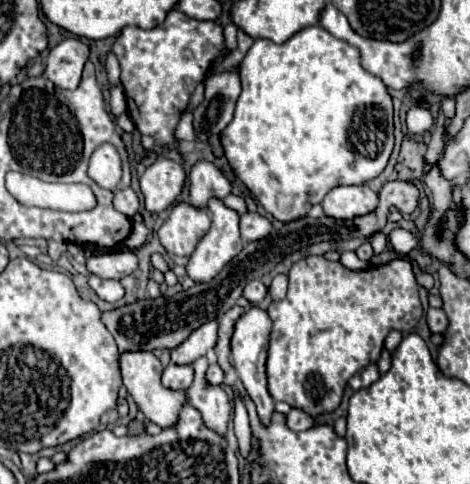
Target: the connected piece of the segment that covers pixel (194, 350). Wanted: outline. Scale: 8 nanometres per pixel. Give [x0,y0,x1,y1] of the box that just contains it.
[172,320,218,364]

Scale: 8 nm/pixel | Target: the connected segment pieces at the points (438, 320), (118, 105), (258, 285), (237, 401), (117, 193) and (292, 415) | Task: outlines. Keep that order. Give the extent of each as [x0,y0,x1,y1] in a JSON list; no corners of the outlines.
[[426,308,448,332],[110,84,126,116],[244,280,268,304],[234,390,250,458],[114,188,140,218],[286,408,314,432]]

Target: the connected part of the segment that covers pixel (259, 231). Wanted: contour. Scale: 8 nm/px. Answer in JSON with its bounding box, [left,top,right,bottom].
[240,212,272,242]

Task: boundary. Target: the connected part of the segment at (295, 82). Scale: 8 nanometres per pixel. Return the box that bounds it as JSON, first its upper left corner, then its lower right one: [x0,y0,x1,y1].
[220,26,394,220]

